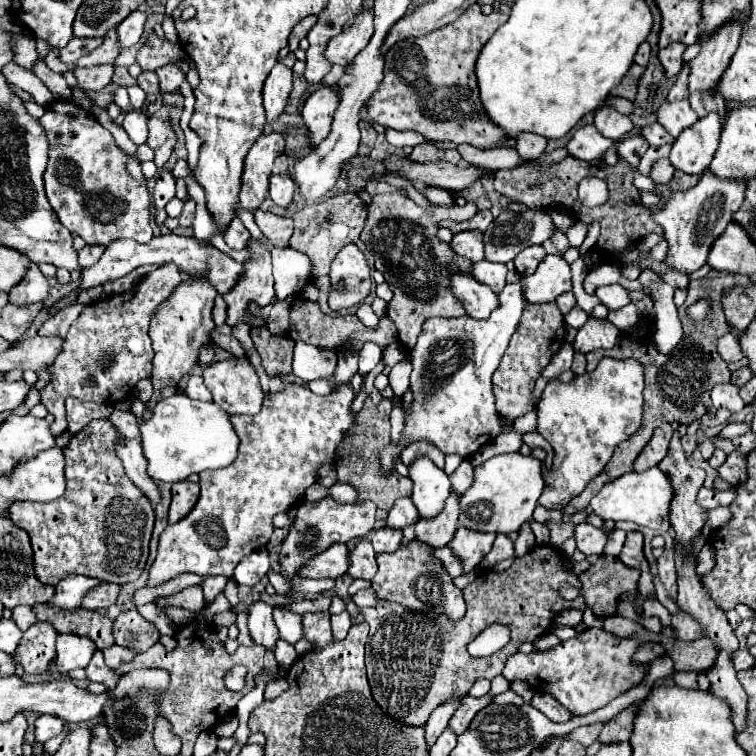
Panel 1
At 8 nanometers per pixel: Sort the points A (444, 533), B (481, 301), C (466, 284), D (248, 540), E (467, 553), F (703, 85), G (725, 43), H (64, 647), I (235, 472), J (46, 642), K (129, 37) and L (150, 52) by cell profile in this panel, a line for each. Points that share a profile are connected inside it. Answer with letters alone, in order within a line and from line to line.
A
B C
D I
E
F G
H
J
K
L

